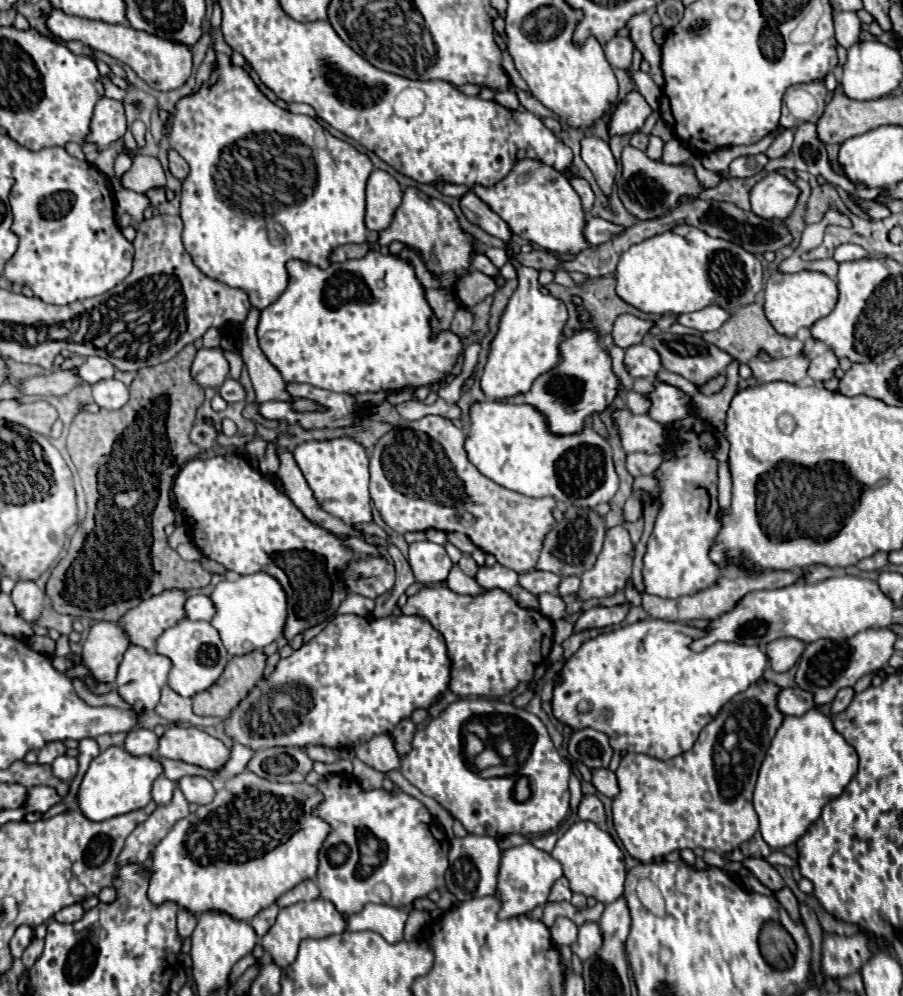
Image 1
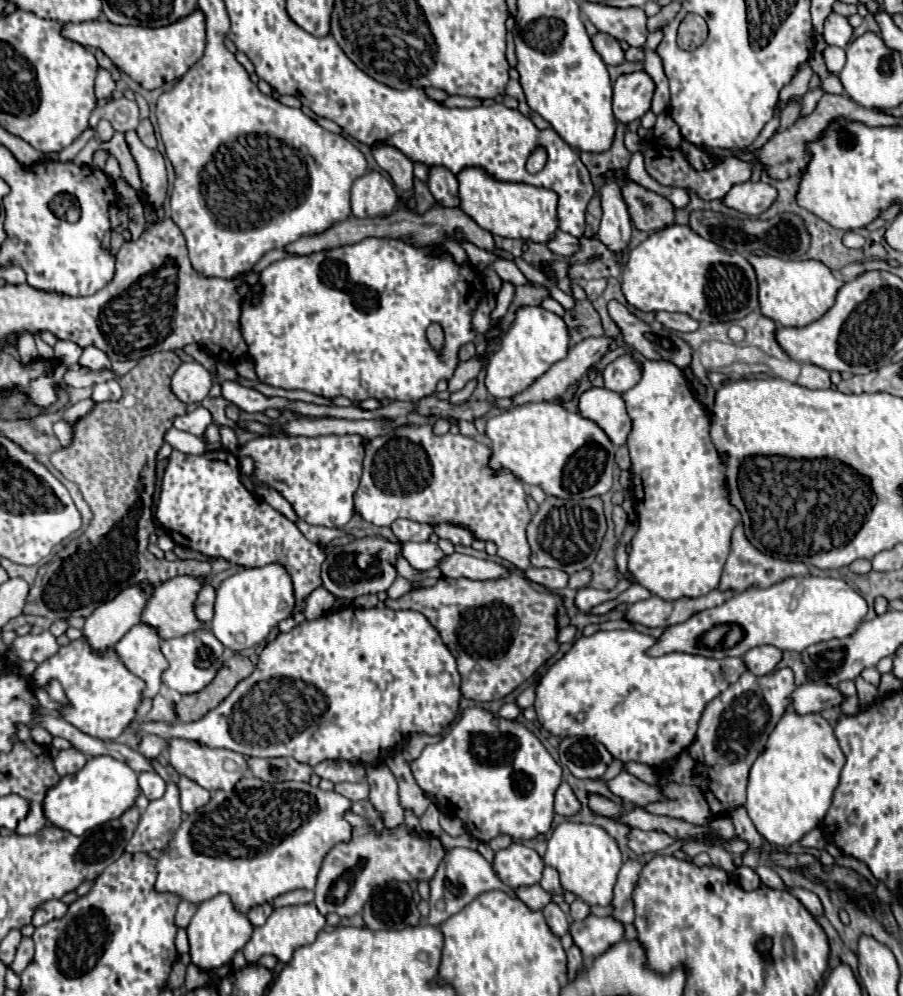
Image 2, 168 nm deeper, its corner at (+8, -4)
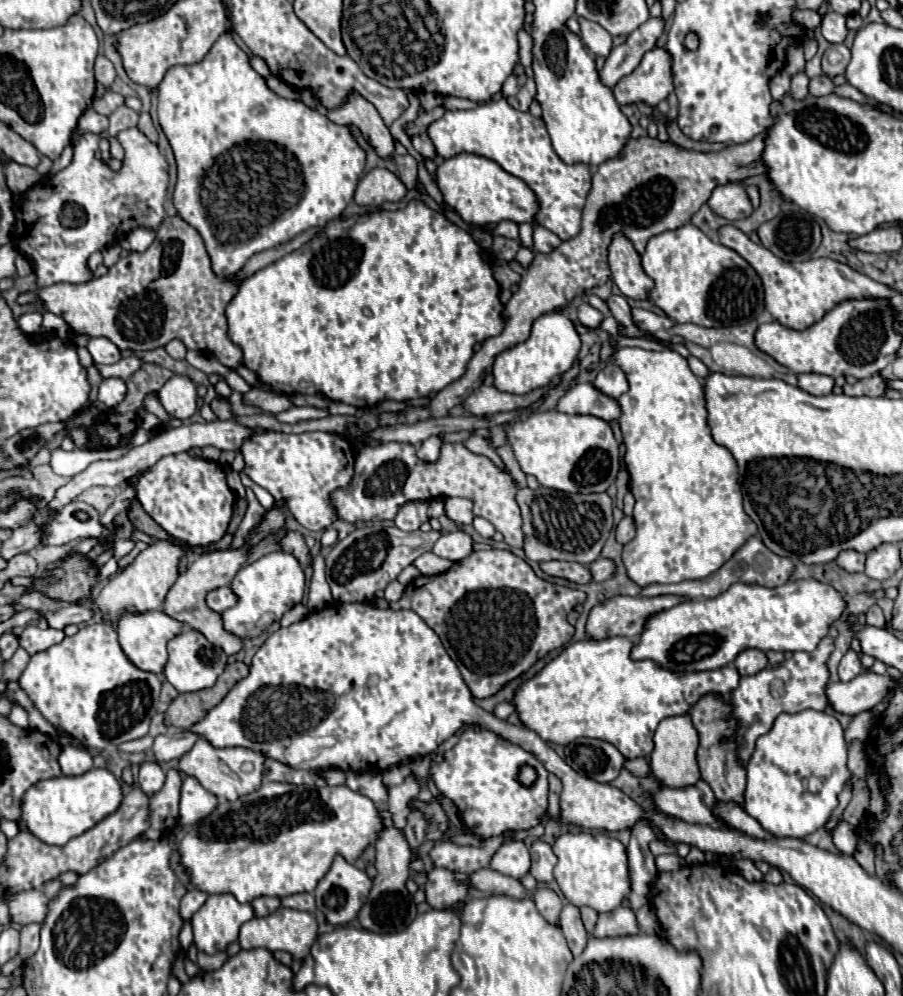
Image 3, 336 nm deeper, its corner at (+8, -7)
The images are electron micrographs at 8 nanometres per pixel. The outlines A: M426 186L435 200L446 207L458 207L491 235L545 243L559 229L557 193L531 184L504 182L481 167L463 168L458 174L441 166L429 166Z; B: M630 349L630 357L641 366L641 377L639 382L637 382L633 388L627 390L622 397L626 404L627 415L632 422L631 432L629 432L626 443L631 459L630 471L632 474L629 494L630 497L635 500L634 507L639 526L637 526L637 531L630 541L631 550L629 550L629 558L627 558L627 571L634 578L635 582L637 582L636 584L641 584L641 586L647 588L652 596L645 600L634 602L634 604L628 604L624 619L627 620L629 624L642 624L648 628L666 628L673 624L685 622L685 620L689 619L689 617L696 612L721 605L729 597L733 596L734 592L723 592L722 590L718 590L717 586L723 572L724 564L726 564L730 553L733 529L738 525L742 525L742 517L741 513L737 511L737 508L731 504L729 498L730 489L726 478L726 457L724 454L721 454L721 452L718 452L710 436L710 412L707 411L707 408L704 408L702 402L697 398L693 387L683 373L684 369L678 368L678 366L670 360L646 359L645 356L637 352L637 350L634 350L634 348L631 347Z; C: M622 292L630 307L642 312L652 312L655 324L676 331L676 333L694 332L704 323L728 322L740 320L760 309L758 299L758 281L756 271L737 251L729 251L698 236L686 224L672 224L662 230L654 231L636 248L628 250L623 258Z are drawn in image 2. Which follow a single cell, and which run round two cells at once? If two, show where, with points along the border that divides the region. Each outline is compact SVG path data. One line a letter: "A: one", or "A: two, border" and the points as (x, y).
A: two, border (456, 175), (457, 191), (458, 207)
B: two, border (716, 589), (696, 597), (682, 596), (672, 600), (661, 598), (656, 594), (652, 595)
C: two, border (655, 313), (659, 310), (687, 313), (701, 323)

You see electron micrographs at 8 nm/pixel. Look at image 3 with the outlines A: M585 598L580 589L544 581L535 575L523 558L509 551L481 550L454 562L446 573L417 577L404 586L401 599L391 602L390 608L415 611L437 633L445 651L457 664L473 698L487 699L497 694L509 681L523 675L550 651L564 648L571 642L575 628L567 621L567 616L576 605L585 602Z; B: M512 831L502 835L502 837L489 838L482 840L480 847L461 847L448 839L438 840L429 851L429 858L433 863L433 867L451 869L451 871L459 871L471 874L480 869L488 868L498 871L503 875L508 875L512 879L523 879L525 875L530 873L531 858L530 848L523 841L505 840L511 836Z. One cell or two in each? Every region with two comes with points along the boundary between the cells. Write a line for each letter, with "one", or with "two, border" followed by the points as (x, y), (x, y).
A: one
B: two, border (504, 839), (489, 857), (488, 867)

